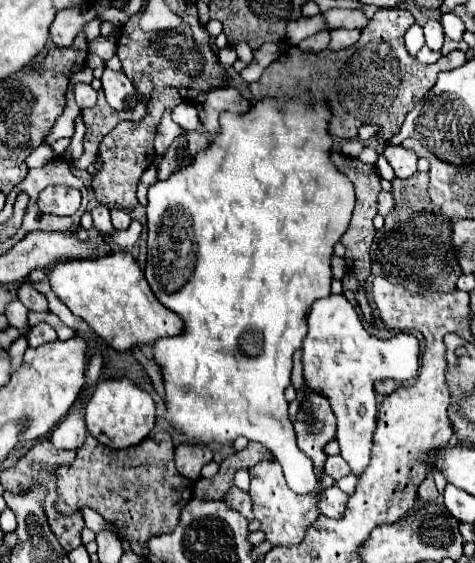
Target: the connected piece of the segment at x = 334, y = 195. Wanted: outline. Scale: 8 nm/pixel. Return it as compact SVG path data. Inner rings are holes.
M264 99L254 101L252 109L244 115L232 115L222 113L220 125L222 133L214 139L214 143L200 151L190 167L180 169L178 173L172 173L166 181L156 181L148 189L148 263L146 263L146 281L156 295L156 299L172 309L182 321L184 331L176 337L164 337L158 339L152 345L152 359L162 367L164 373L164 393L166 393L166 421L182 433L192 443L232 443L238 437L246 437L248 441L262 443L282 465L284 477L292 491L296 493L312 493L316 489L326 489L334 485L334 480L328 475L318 477L314 475L312 461L296 447L296 437L292 429L292 421L288 417L288 403L284 399L284 389L290 385L290 373L292 373L292 357L294 351L302 347L302 341L308 333L308 311L316 299L330 295L330 257L332 247L340 241L342 233L348 229L350 215L354 209L354 189L352 183L338 173L338 169L330 161L330 147L332 139L328 135L328 119L330 111L326 105L316 103L316 107L304 105L306 99Z

